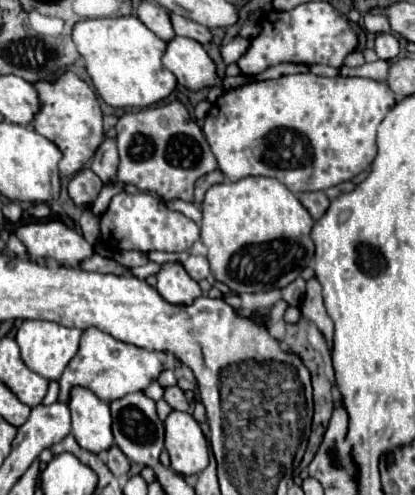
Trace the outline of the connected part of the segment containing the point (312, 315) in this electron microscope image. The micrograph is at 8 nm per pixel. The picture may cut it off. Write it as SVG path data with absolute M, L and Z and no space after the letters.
M316 277L308 279L306 297L304 297L302 305L300 305L300 311L310 323L314 323L322 331L322 335L328 341L328 349L332 349L334 323L330 321L330 317L326 313L326 307L324 307L324 301L322 301L322 285L320 285L320 281Z

